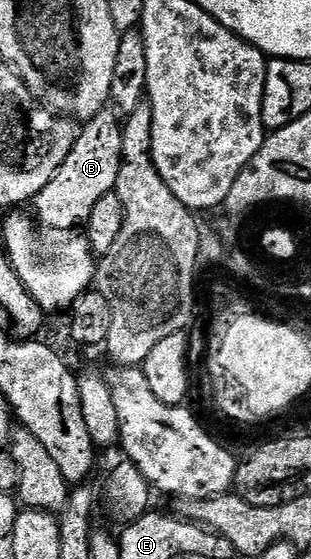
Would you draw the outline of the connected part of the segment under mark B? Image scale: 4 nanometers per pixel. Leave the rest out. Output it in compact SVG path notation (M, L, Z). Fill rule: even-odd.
M107 110L81 127L68 158L64 158L52 182L48 182L32 201L33 215L43 229L55 228L58 232L69 233L74 230L69 228L85 225L92 214L92 206L96 206L104 194L114 191L122 165L122 126L119 113Z

